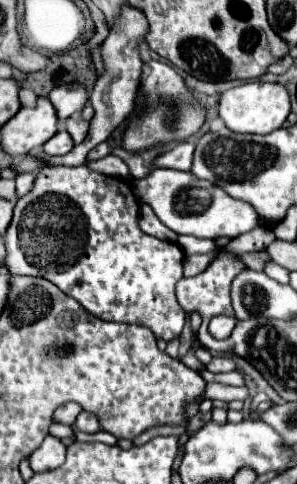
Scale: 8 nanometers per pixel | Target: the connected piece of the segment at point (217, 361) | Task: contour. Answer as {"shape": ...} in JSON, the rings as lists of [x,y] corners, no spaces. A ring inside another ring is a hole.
{"shape":[[[214,356],[212,362],[210,362],[206,368],[208,368],[210,372],[218,374],[218,372],[230,372],[230,370],[236,370],[236,364],[234,364],[230,358],[226,358],[226,356]]]}

